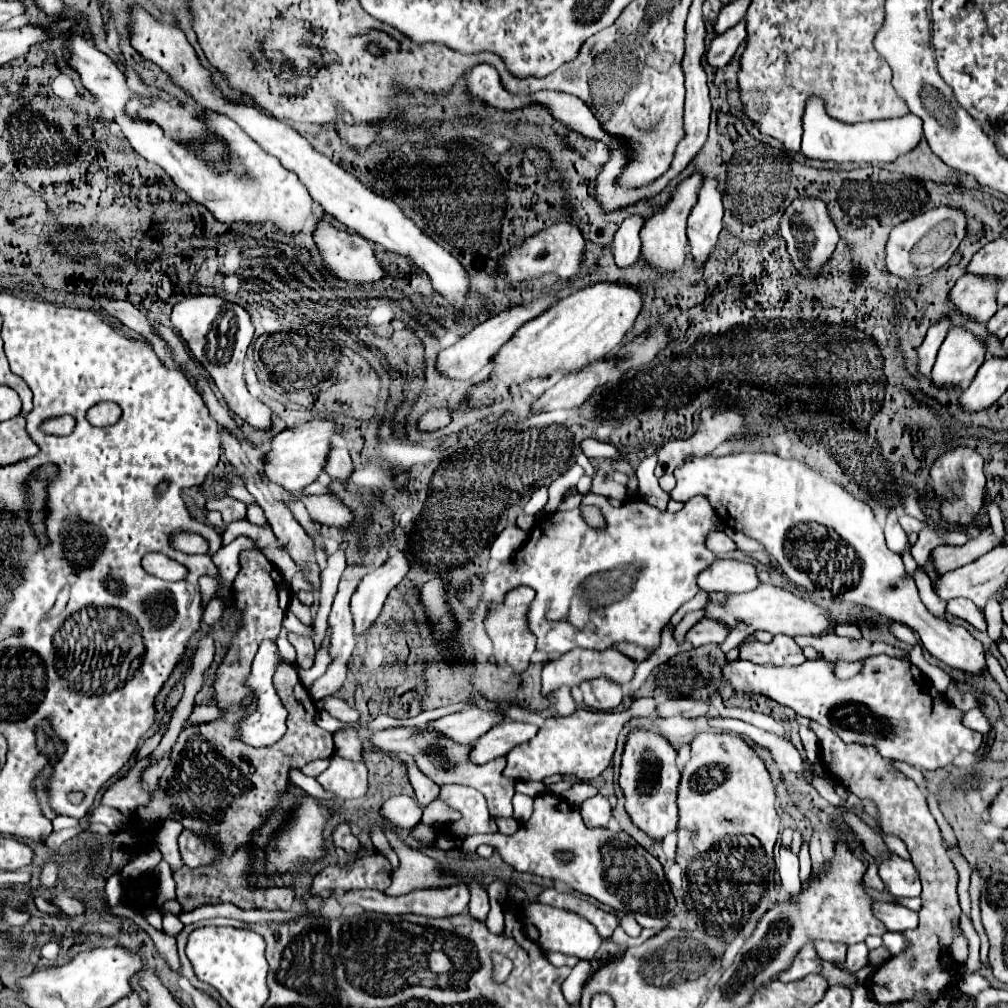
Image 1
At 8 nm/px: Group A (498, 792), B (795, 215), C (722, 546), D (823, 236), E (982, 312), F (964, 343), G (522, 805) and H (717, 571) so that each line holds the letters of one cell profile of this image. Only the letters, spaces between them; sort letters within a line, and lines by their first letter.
A
B D
C
E
F
G
H

